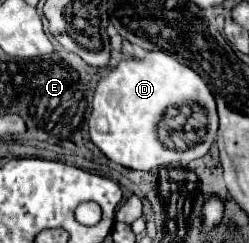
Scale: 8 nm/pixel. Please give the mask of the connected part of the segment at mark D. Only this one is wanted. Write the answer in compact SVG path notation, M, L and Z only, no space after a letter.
M149 51L147 57L139 61L133 59L121 61L113 71L109 71L107 77L103 77L95 89L93 113L89 119L89 133L93 143L111 161L127 169L141 169L141 171L203 157L217 135L217 127L219 119L217 119L215 97L211 95L205 81L193 69L175 61L171 55L163 51Z

